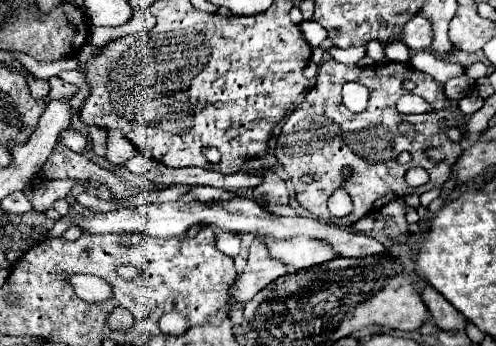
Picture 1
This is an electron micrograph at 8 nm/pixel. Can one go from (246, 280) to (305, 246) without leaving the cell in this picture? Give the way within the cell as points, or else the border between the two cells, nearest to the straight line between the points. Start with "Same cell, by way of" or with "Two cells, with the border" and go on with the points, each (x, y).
Two cells, with the border (259, 238), (266, 245), (268, 254), (273, 259), (284, 263), (290, 270)

